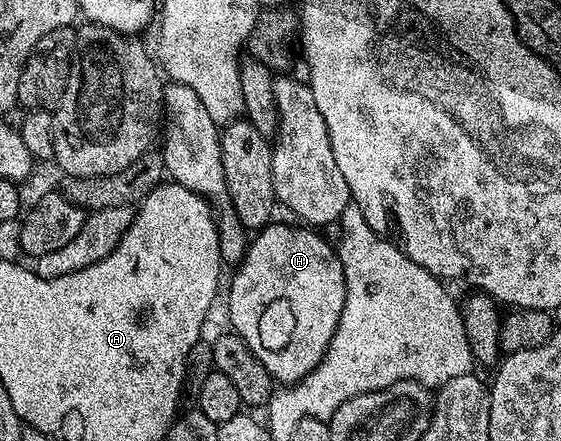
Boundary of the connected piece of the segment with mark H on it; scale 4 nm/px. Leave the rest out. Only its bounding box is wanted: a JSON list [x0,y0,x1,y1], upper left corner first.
[226,221,346,385]

